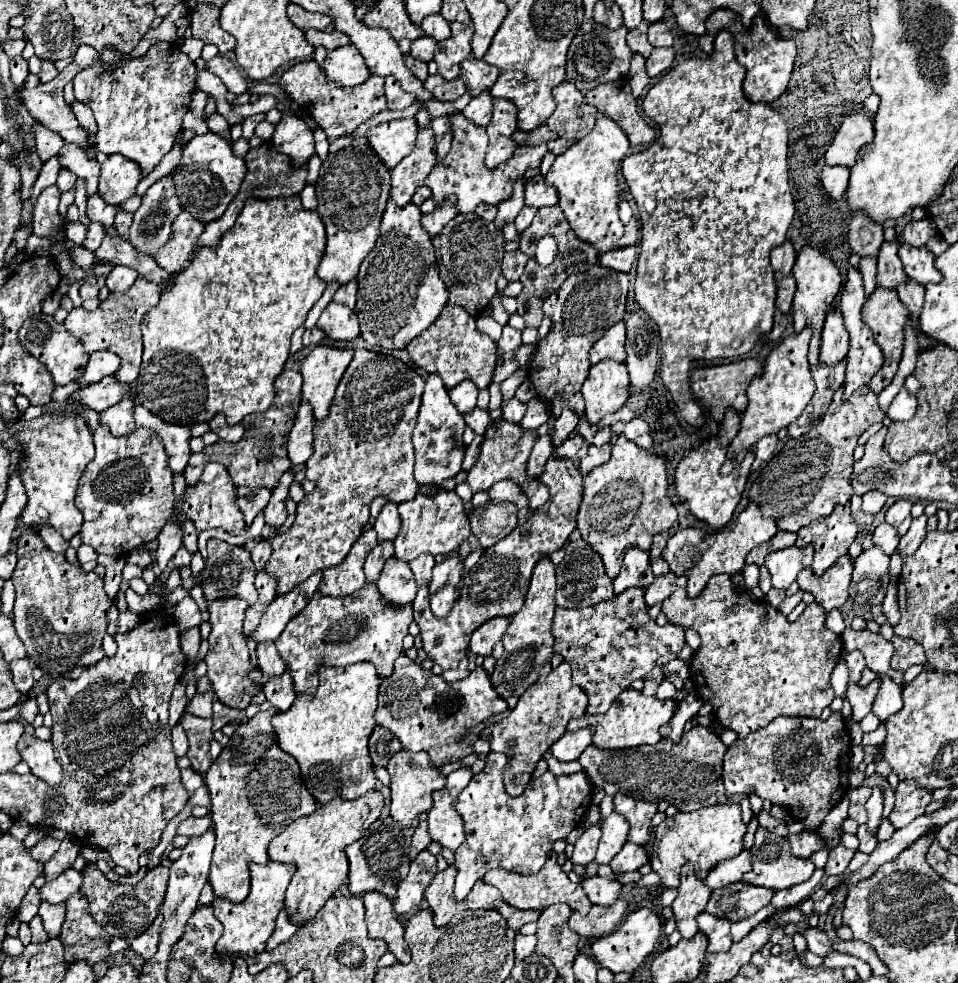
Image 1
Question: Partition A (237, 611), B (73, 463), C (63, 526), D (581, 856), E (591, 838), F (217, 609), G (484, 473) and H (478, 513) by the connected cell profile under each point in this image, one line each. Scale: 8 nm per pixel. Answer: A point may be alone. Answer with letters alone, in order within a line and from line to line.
A F
B C
D E
G
H

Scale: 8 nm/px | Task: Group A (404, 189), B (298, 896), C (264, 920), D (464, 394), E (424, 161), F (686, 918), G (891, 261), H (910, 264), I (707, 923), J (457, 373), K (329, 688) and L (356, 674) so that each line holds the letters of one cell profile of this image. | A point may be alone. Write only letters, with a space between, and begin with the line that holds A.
A E
B
C
D
F
G
H
I
J
K L

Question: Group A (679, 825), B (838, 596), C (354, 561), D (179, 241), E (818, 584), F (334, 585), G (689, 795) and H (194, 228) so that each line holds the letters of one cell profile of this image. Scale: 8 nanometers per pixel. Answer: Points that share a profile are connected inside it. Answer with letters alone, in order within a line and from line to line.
A
B E
C F
D H
G

